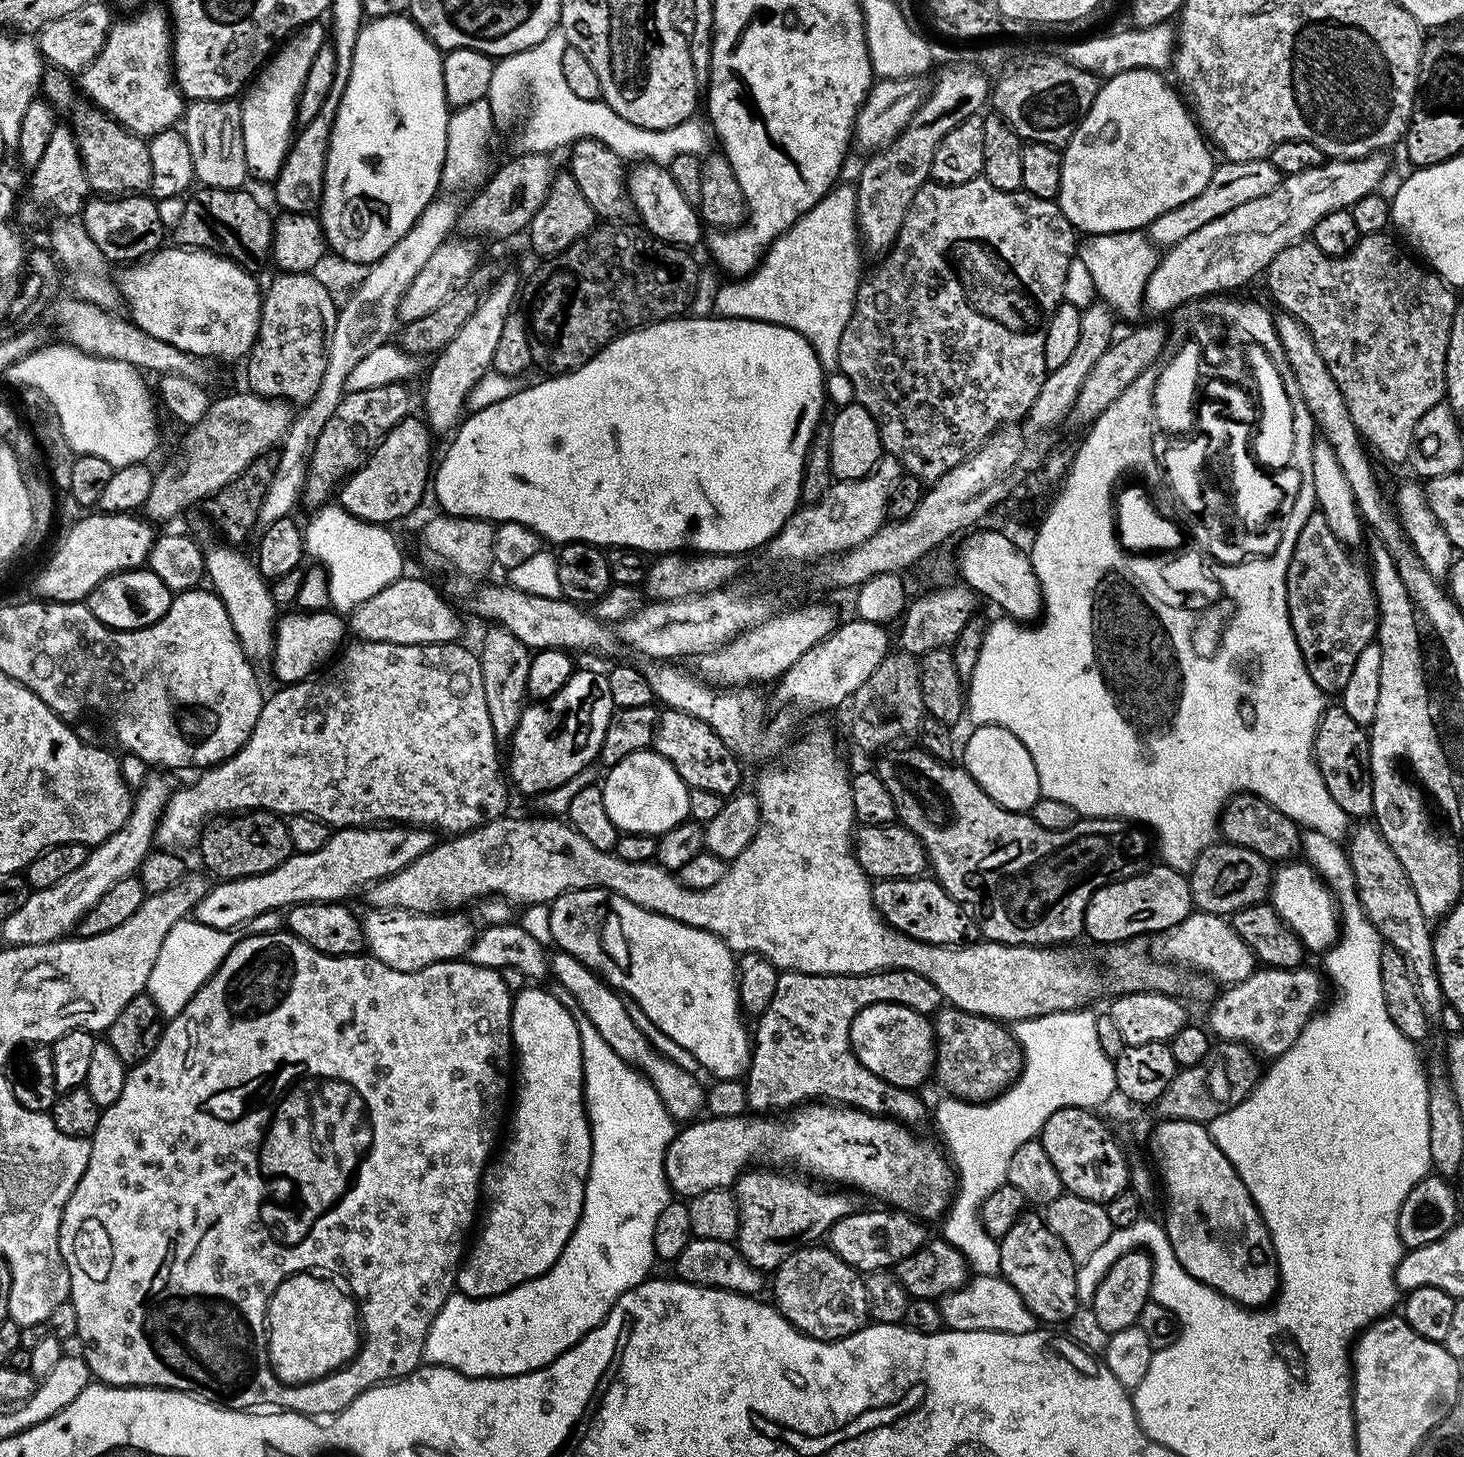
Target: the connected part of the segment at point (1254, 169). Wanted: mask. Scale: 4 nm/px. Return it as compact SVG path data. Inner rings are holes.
M1271 159L1251 160L1250 162L1224 162L1216 166L1213 176L1206 188L1196 198L1192 198L1184 205L1162 214L1146 228L1147 235L1153 241L1161 240L1164 246L1171 246L1182 242L1186 234L1194 234L1194 230L1206 226L1206 222L1214 222L1222 214L1230 214L1238 206L1251 202L1253 198L1262 198L1262 194L1270 194L1280 185L1282 177L1278 169L1273 166Z

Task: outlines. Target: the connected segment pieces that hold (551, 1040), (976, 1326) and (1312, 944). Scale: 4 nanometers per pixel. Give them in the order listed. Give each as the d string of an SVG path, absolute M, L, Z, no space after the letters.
M528 986L519 993L515 993L512 1002L512 1042L514 1045L514 1056L518 1061L518 1076L520 1072L520 1093L515 1093L514 1104L516 1100L516 1117L512 1120L512 1137L508 1140L508 1145L504 1148L504 1153L485 1171L482 1177L482 1196L488 1200L488 1213L483 1213L482 1224L484 1220L484 1229L480 1232L480 1237L476 1240L476 1245L471 1245L466 1259L461 1263L458 1274L456 1275L456 1288L459 1295L469 1296L475 1300L497 1296L503 1292L508 1292L516 1288L519 1284L524 1284L528 1280L533 1280L543 1272L549 1272L558 1262L566 1242L574 1234L574 1230L580 1221L582 1206L584 1205L584 1187L588 1181L588 1171L592 1161L592 1128L588 1125L588 1109L584 1106L584 1067L582 1066L582 1044L578 1034L576 1019L570 1014L570 1010L564 1005L563 999L546 989L544 986Z
M973 1275L961 1288L940 1297L938 1303L944 1328L954 1332L1026 1334L1038 1324L1036 1317L1022 1300L1022 1294L1018 1294L1018 1290L1014 1290L1014 1286L1010 1286L1010 1282L1001 1275Z
M1284 862L1270 880L1270 903L1309 953L1324 954L1338 937L1338 904L1328 884L1307 862Z

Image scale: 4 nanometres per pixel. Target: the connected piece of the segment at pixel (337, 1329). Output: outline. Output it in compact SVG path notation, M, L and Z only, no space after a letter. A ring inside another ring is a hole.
M297 1272L278 1284L274 1294L268 1300L267 1318L268 1360L272 1372L279 1378L281 1385L311 1384L315 1380L325 1379L344 1367L359 1352L362 1332L359 1323L359 1307L355 1299L340 1285L318 1278L310 1272Z

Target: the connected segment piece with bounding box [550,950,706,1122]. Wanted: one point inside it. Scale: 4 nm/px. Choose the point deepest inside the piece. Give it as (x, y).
(683, 1096)

